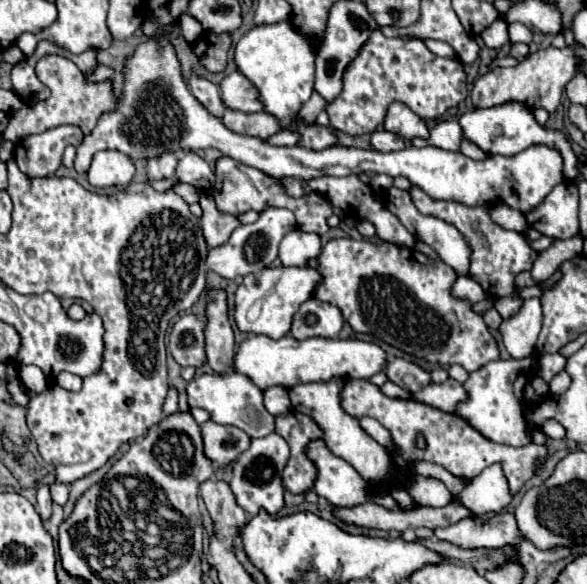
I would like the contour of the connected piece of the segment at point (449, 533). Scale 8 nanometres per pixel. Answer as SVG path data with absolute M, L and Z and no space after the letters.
M510 512L464 518L448 528L436 528L434 534L438 540L446 540L464 550L516 548L522 542L522 534L516 526L514 514Z

